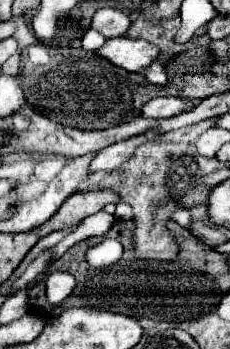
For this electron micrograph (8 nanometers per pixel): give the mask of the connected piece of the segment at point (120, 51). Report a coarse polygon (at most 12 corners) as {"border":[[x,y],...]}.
{"border":[[106,40],[98,54],[128,72],[140,72],[160,56],[146,40]]}

